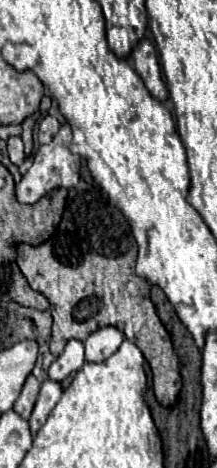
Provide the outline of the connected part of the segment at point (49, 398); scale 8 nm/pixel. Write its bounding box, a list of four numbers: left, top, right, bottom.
[30,379,62,435]

